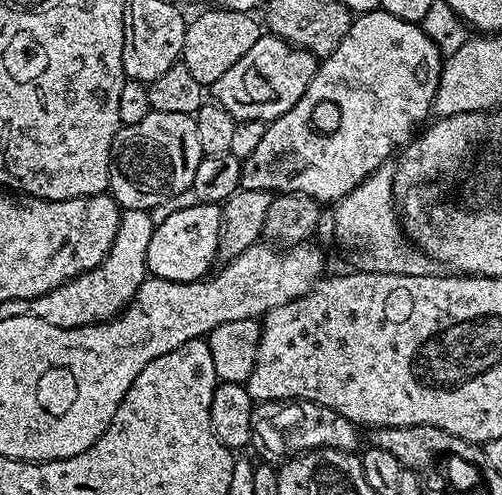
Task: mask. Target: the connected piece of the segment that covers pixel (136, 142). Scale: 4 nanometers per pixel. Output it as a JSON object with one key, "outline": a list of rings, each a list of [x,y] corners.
{"outline":[[[151,111],[147,115],[147,119],[117,130],[109,152],[108,192],[122,210],[151,210],[157,204],[163,204],[165,201],[173,199],[175,195],[179,195],[180,192],[193,188],[195,170],[199,168],[202,156],[197,122],[192,116]]]}

